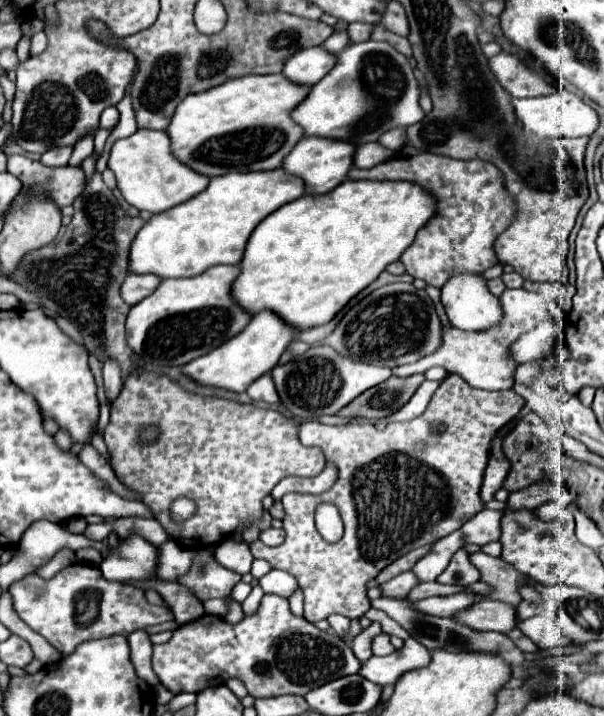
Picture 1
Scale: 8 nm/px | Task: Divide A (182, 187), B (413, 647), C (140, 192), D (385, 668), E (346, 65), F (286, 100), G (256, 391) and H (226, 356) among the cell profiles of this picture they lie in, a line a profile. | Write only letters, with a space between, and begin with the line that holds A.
A C
B D
E
F
G
H

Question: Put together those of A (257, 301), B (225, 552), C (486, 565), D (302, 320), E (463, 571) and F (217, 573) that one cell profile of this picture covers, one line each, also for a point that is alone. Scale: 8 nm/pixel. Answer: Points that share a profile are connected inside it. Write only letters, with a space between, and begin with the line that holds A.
A D
B
C
E
F

